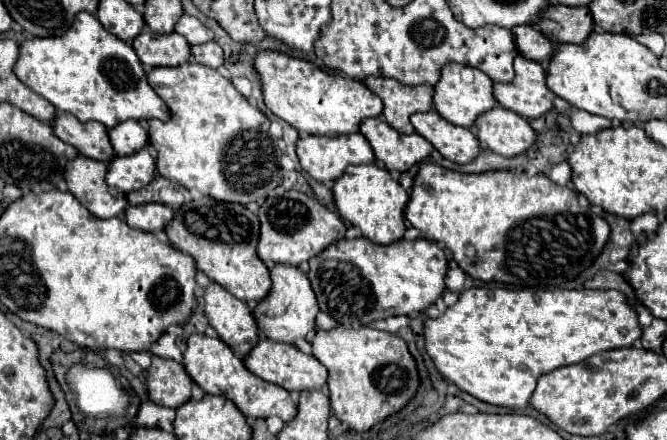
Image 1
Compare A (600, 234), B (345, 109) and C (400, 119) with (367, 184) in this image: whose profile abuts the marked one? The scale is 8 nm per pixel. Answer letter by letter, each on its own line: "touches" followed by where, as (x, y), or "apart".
A: touches (405, 208)
B: apart
C: apart

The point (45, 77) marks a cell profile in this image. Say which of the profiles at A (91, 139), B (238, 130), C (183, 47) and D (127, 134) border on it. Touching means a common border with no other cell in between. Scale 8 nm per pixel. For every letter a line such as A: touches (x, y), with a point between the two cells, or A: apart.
A: touches (84, 122)
B: touches (160, 98)
C: touches (139, 58)
D: touches (127, 121)

